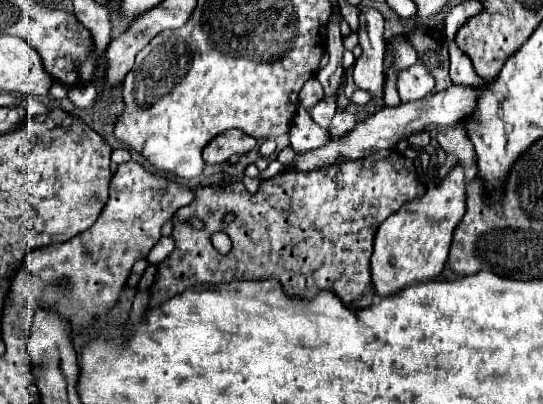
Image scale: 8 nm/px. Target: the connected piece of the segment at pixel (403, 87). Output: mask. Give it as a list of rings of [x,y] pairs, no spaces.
[[[421,63],[411,65],[409,69],[399,73],[397,79],[397,91],[401,101],[417,101],[427,97],[435,87],[435,79],[433,75],[427,71],[427,67],[423,67]]]

